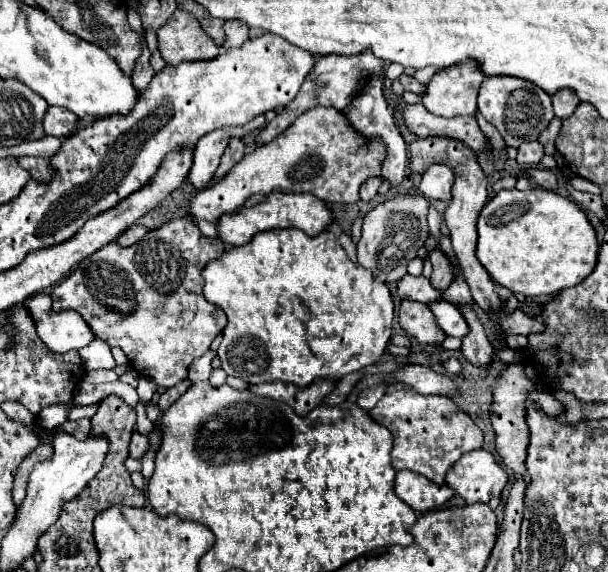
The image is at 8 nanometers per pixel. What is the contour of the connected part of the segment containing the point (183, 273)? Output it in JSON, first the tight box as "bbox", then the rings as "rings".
{"bbox":[53,220,227,388],"rings":[[[171,220],[157,230],[149,230],[141,242],[129,248],[121,248],[111,242],[79,262],[77,268],[53,288],[53,310],[61,312],[71,308],[79,312],[99,340],[107,342],[109,346],[119,346],[125,352],[139,376],[151,378],[163,388],[171,388],[187,380],[189,364],[209,350],[215,336],[227,324],[225,312],[219,306],[207,302],[201,292],[201,270],[211,260],[221,258],[223,252],[225,244],[221,240],[203,236],[201,230],[189,220]]]}

